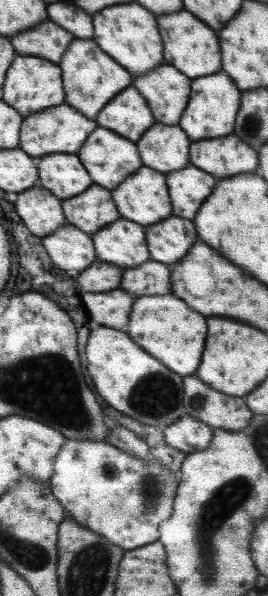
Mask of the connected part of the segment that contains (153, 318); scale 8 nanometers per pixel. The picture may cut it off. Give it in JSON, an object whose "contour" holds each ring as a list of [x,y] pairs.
{"contour":[[[163,295],[163,297],[139,297],[135,301],[135,315],[131,315],[131,335],[155,355],[155,359],[163,359],[167,367],[184,379],[193,375],[201,363],[201,353],[205,351],[205,337],[207,337],[207,321],[197,311],[189,309],[185,301]]]}

